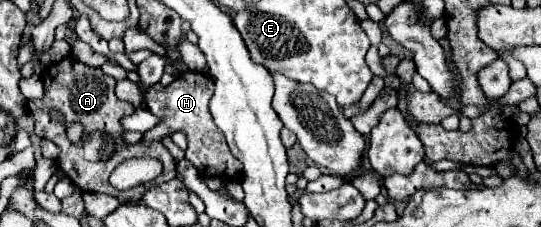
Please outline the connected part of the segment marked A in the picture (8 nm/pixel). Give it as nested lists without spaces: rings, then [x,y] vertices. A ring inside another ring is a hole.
[[[69,53],[67,57],[63,57],[61,61],[53,63],[51,67],[45,69],[45,75],[43,75],[45,95],[39,101],[29,101],[27,109],[35,115],[35,135],[43,135],[43,137],[51,139],[61,149],[55,163],[57,163],[59,171],[63,171],[63,175],[69,177],[71,183],[75,183],[75,187],[79,187],[81,191],[107,193],[107,195],[117,197],[121,203],[127,203],[127,201],[139,201],[141,195],[145,193],[145,187],[117,191],[115,187],[109,185],[109,175],[121,161],[125,161],[129,157],[157,157],[163,163],[163,173],[153,181],[153,185],[173,179],[177,175],[177,169],[175,169],[173,157],[161,143],[137,141],[131,145],[131,143],[123,141],[121,119],[127,115],[133,115],[135,107],[129,103],[123,103],[115,97],[115,83],[117,81],[113,77],[105,75],[101,69],[85,65],[77,59],[77,55]],[[51,107],[57,107],[63,113],[65,123],[83,125],[81,143],[71,143],[67,137],[67,127],[53,123],[49,119]]]

